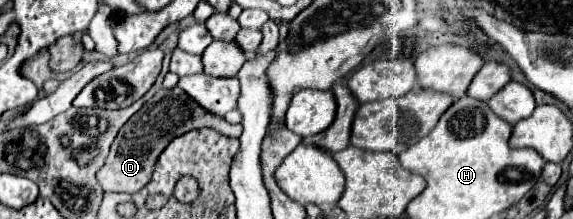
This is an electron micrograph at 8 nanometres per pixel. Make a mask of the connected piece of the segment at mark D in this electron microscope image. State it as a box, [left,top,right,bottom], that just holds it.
[97,88,243,192]

